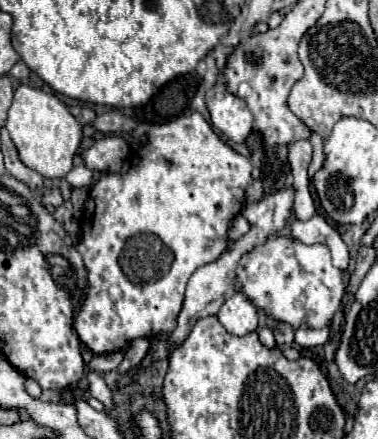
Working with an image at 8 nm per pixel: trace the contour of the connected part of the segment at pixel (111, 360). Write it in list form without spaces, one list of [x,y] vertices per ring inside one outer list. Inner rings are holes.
[[[113,352],[113,354],[103,354],[103,356],[93,356],[89,362],[89,368],[93,372],[109,372],[109,370],[117,370],[117,366],[123,360],[123,352]]]

